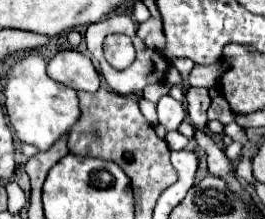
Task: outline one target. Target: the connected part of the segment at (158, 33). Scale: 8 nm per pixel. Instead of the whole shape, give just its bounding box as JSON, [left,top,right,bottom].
[137,17,163,51]

